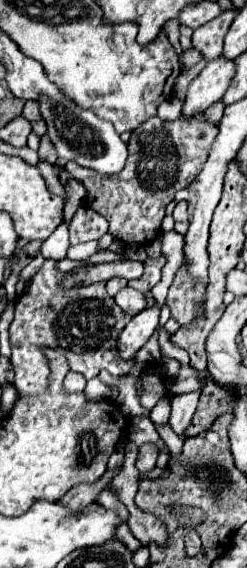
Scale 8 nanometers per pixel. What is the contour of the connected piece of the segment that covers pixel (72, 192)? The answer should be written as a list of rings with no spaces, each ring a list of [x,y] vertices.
[[[62,170],[60,180],[66,182],[66,184],[64,184],[64,190],[66,190],[68,198],[66,198],[66,204],[64,204],[64,222],[68,224],[68,222],[72,220],[72,216],[74,216],[74,212],[82,206],[82,200],[84,200],[84,196],[86,196],[86,190],[84,190],[84,186],[82,186],[78,180],[74,180],[66,170]]]

